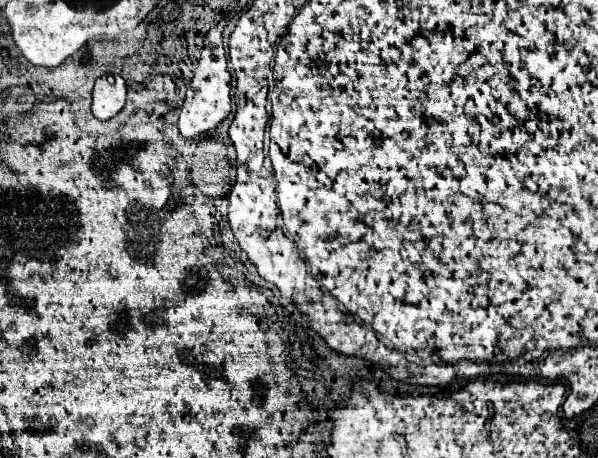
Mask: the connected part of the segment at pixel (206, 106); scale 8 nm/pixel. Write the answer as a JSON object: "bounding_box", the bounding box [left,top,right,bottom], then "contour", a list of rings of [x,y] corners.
{"bounding_box":[178,24,230,139],"contour":[[[221,24],[215,25],[204,36],[204,46],[198,66],[194,71],[194,79],[186,91],[186,99],[184,99],[184,105],[180,111],[180,119],[178,119],[178,127],[180,127],[180,133],[188,139],[216,129],[216,125],[220,121],[224,121],[230,113],[230,73],[228,73],[222,32]]]}

